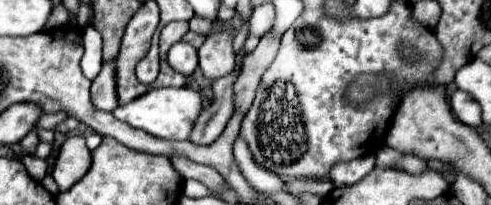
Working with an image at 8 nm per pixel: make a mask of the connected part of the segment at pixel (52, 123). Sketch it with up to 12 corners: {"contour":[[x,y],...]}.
{"contour":[[43,114],[39,120],[41,128],[53,130],[67,116],[59,114]]}

